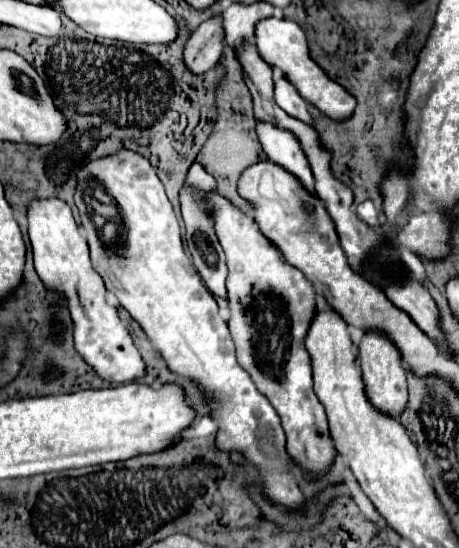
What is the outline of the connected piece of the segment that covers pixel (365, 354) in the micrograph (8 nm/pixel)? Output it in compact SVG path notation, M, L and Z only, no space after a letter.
M366 330L360 344L358 344L358 358L366 382L366 394L370 402L378 408L384 410L386 414L398 416L406 402L408 402L408 390L406 390L406 372L402 366L402 354L396 346L392 346L392 340L386 338L384 332L380 330Z

